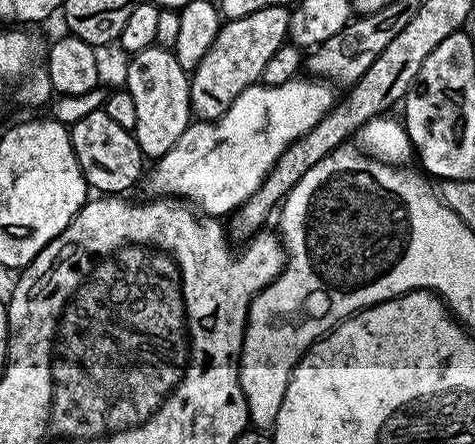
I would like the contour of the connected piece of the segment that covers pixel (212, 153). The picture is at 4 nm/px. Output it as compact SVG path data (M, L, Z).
M303 75L280 85L250 85L241 91L241 95L237 95L237 99L233 99L229 111L225 111L223 117L218 117L216 121L196 120L188 125L181 139L177 139L177 143L173 143L173 147L169 147L169 151L165 151L165 155L154 162L155 170L152 171L151 178L150 173L146 178L148 187L155 192L152 194L182 199L198 207L208 217L219 219L234 213L250 199L257 187L261 187L267 172L274 167L277 159L281 159L284 151L301 135L317 127L319 120L334 108L337 104L334 91L336 92L328 82L308 79Z

